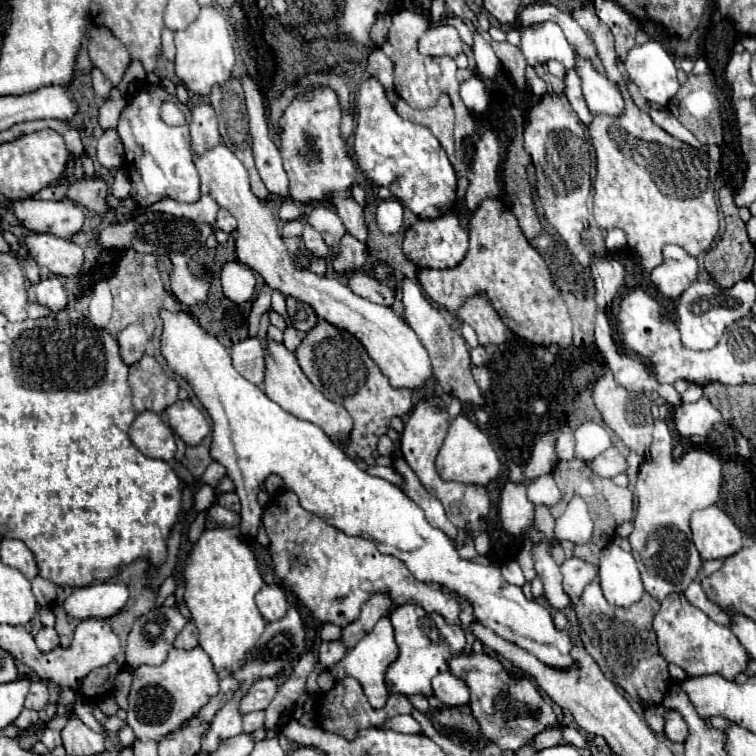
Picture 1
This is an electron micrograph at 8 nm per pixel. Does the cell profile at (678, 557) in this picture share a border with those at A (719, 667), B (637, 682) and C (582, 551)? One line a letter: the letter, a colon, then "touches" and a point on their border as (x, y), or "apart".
A: touches (670, 593)
B: touches (652, 597)
C: touches (634, 503)

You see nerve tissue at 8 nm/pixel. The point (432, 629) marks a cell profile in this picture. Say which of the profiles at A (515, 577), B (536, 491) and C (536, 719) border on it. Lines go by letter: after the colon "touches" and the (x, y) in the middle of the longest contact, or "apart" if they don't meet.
A: apart
B: apart
C: touches (453, 656)

